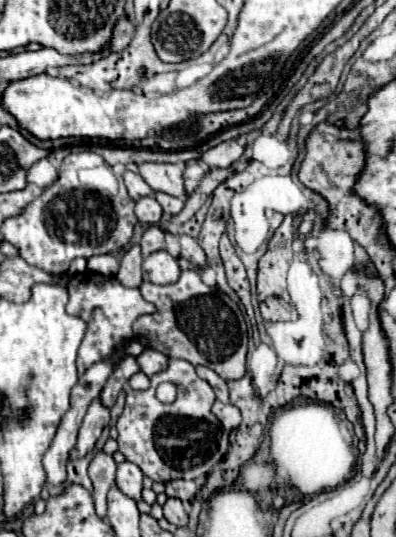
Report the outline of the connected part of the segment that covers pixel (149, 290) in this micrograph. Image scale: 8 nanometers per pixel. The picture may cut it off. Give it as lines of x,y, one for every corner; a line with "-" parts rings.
182,271
180,279
172,285
154,285
154,283
142,283
140,293
146,301
156,305
154,315
144,315
134,323
134,341
142,343
144,347
156,349
164,353
166,357
176,357
190,361
192,365
204,365
216,371
222,379
240,379
246,373
246,345
248,345
248,331
244,317
238,309
238,305
226,295
220,293
216,287
208,287
196,271

